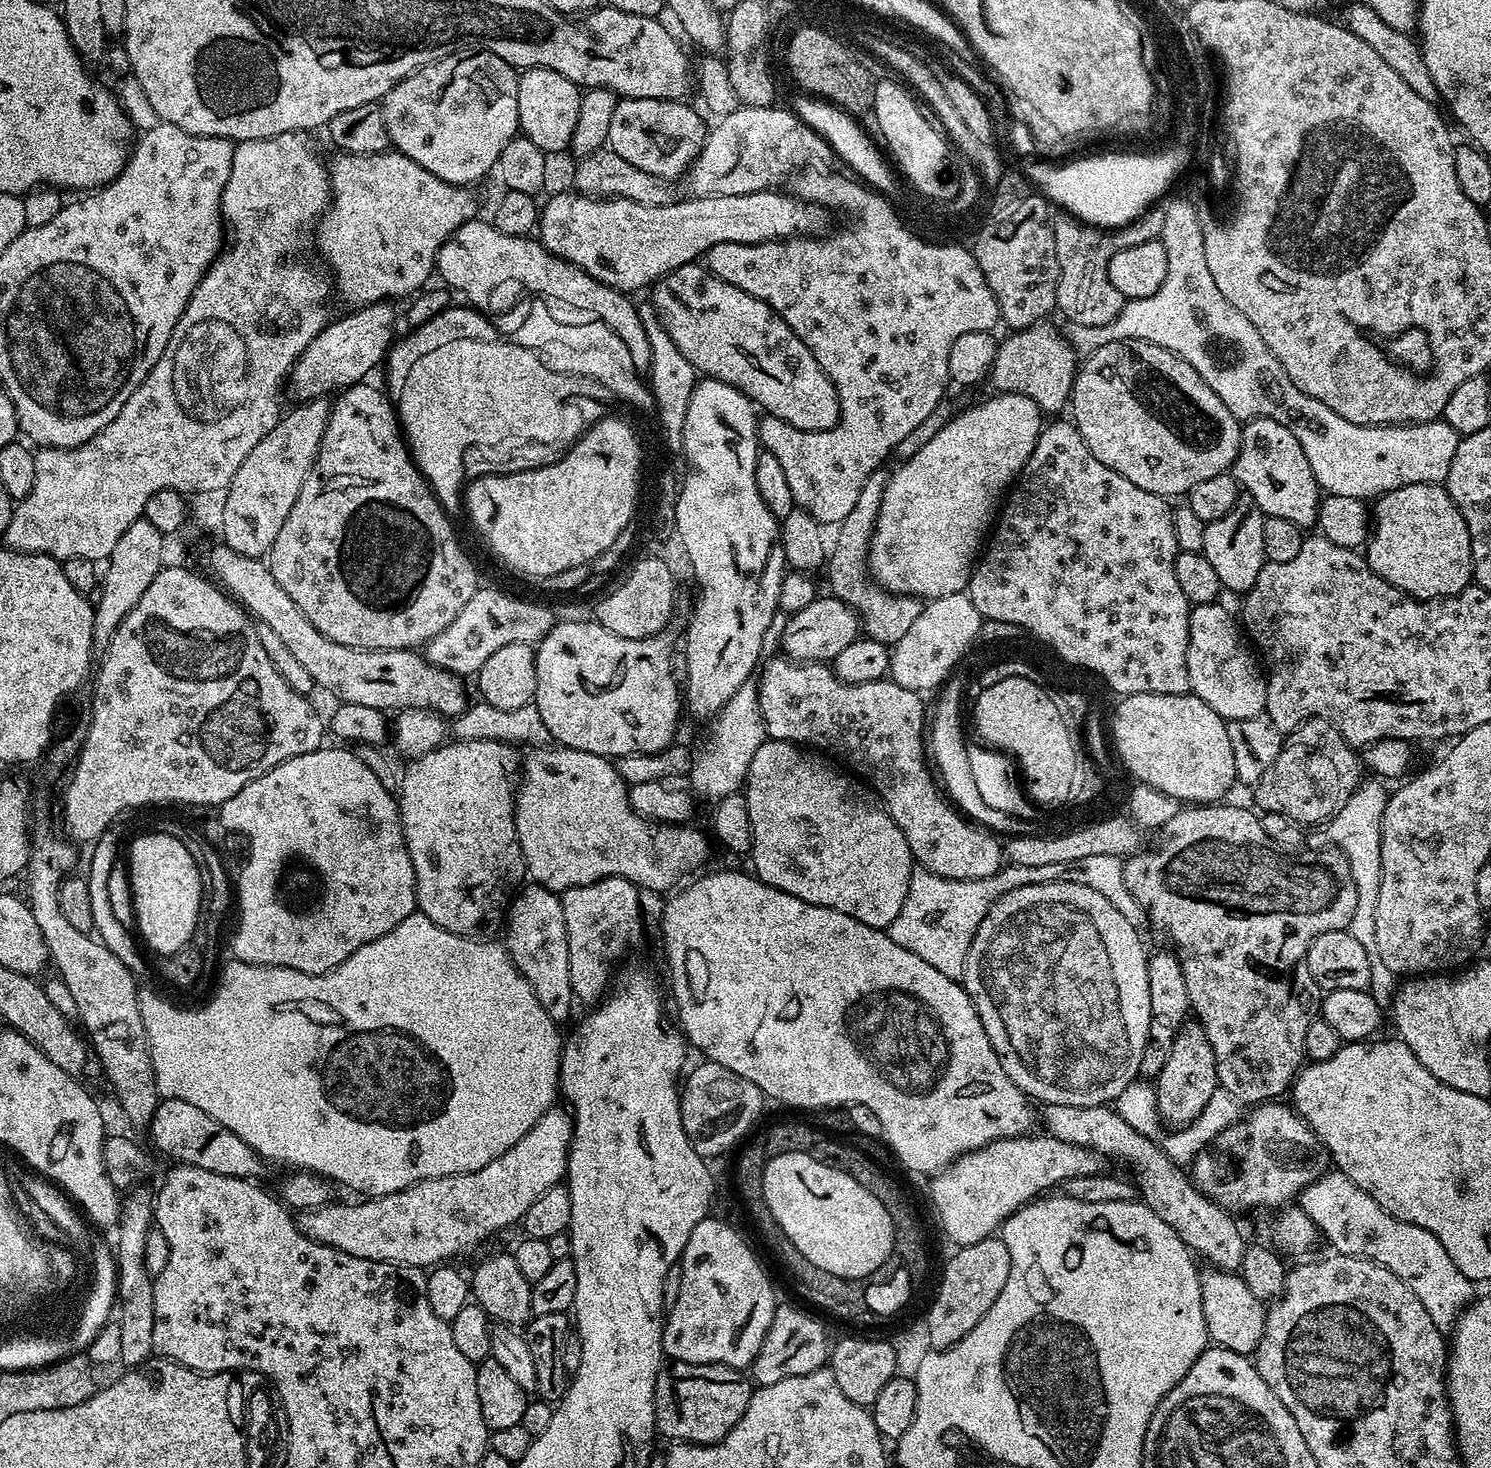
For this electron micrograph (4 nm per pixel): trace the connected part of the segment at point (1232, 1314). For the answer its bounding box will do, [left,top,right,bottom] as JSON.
[1200,1266,1265,1357]

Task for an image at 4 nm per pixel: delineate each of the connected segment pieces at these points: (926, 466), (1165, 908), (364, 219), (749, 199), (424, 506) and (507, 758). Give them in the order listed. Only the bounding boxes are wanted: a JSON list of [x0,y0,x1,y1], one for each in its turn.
[[868,392,1042,601],[1124,803,1358,1106],[314,150,477,306],[538,190,826,294],[266,382,478,649],[398,740,526,937]]

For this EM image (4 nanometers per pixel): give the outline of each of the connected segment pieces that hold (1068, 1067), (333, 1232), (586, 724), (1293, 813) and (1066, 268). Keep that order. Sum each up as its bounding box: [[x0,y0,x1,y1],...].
[[962,880,1150,1106],[295,1107,572,1269],[534,619,682,758],[1255,720,1362,826],[1053,206,1165,326]]

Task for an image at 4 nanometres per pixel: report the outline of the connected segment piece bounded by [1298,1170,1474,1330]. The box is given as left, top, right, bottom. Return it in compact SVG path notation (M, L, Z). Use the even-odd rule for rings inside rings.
M1329 1170L1323 1176L1319 1176L1310 1186L1306 1186L1298 1197L1298 1207L1306 1213L1310 1222L1314 1222L1317 1233L1323 1239L1325 1236L1332 1243L1331 1251L1333 1253L1341 1256L1361 1256L1367 1260L1373 1260L1386 1266L1386 1270L1390 1270L1390 1274L1402 1278L1402 1282L1406 1282L1406 1286L1410 1286L1414 1298L1418 1298L1418 1302L1422 1302L1422 1306L1426 1309L1426 1314L1430 1314L1434 1326L1438 1326L1442 1330L1451 1329L1461 1312L1472 1303L1474 1299L1473 1281L1468 1280L1466 1274L1462 1274L1462 1270L1458 1270L1458 1266L1454 1266L1454 1261L1450 1259L1450 1254L1446 1254L1442 1242L1438 1242L1438 1238L1434 1238L1434 1234L1430 1234L1430 1230L1426 1230L1422 1226L1414 1226L1410 1222L1402 1222L1398 1218L1394 1218L1394 1214L1382 1210L1382 1206L1378 1206L1378 1202L1374 1202L1374 1198L1370 1198L1370 1194L1366 1194L1366 1190L1362 1190L1362 1186L1354 1186L1354 1182L1350 1182L1350 1178L1346 1178L1342 1173Z

